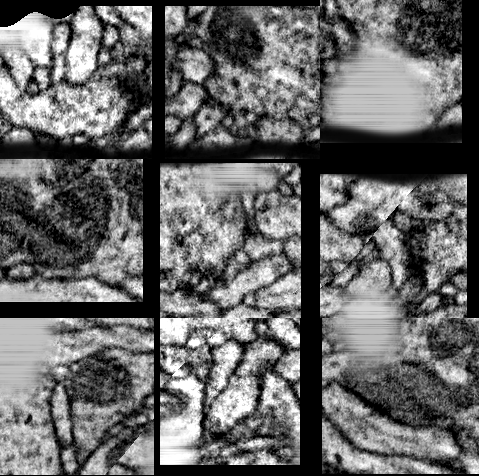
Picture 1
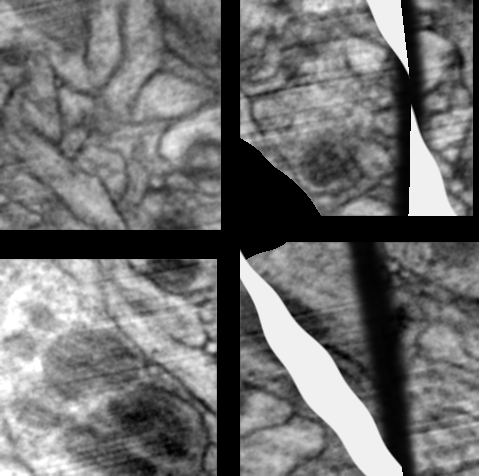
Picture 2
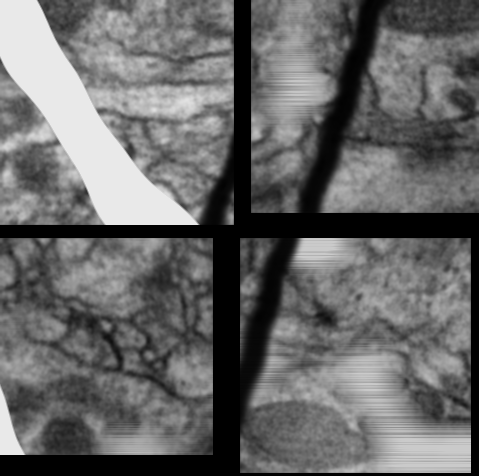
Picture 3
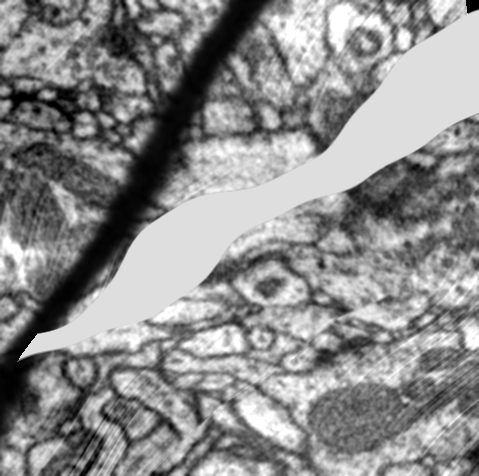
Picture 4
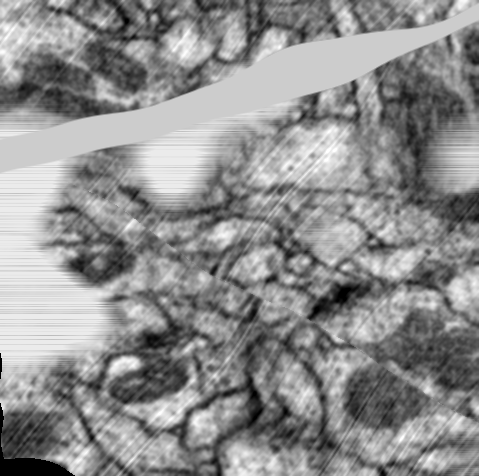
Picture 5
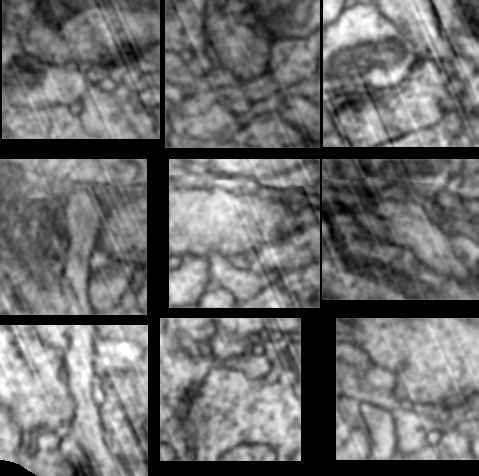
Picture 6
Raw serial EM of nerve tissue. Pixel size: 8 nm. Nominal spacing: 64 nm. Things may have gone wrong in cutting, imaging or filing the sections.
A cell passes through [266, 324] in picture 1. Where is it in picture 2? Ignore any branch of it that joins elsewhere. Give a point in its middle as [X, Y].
[76, 108]

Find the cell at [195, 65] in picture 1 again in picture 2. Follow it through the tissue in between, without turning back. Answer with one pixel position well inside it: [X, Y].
[372, 159]

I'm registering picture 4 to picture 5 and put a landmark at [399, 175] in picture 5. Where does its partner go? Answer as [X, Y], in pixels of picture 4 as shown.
[336, 218]

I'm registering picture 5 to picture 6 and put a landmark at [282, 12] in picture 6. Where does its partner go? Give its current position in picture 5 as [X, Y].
[246, 419]

